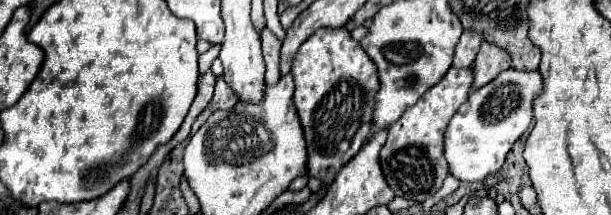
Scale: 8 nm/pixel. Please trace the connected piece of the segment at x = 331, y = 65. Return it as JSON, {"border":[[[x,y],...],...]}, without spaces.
{"border":[[[343,27],[319,29],[295,53],[291,75],[295,81],[293,101],[307,143],[307,175],[333,181],[339,169],[359,153],[371,127],[375,89],[379,89],[375,65]]]}

